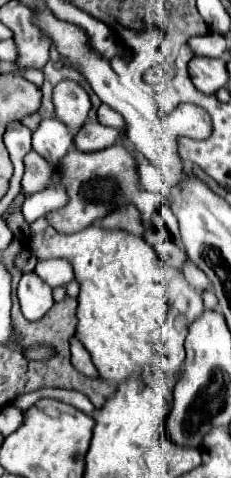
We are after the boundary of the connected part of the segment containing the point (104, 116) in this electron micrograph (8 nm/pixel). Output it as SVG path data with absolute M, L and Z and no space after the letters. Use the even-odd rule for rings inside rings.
M100 105L98 107L98 121L102 123L102 125L106 125L106 127L114 127L114 129L118 129L120 131L120 143L126 143L126 123L124 123L124 119L112 109L112 107L108 107L108 105Z

